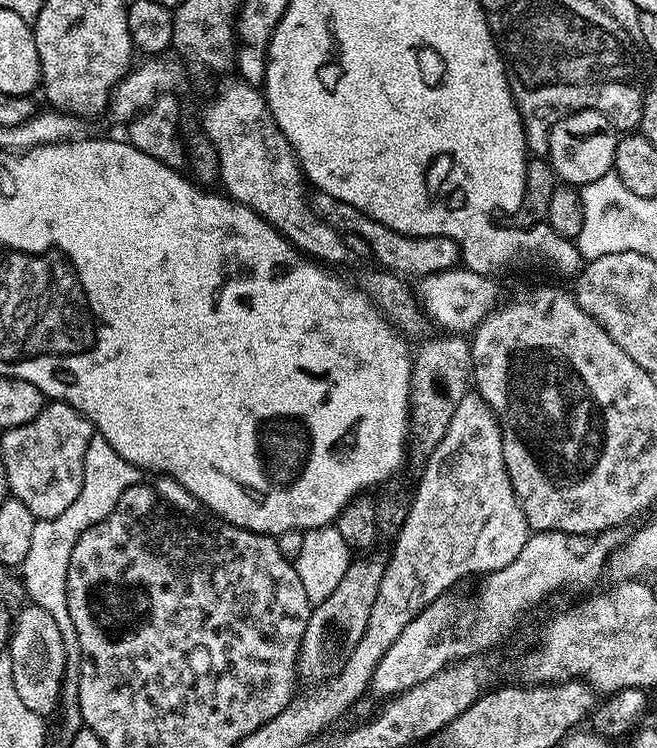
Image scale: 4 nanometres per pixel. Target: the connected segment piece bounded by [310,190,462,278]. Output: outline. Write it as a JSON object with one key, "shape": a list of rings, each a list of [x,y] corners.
{"shape":[[[313,191],[310,196],[310,207],[319,220],[329,224],[337,232],[358,234],[358,238],[364,239],[366,246],[370,246],[371,259],[377,260],[380,263],[377,265],[381,269],[399,274],[401,277],[429,276],[447,268],[457,267],[461,263],[462,251],[456,241],[445,236],[407,236],[398,230],[390,230],[390,226],[382,226],[382,222],[362,214],[362,210],[350,206],[350,202],[342,202],[342,198],[334,198],[334,194]]]}

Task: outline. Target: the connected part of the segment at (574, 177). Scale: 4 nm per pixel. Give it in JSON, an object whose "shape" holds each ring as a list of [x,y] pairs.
{"shape":[[[589,108],[580,112],[569,112],[559,117],[549,131],[546,159],[565,185],[583,186],[597,182],[602,175],[613,171],[617,139],[617,129],[601,113]]]}

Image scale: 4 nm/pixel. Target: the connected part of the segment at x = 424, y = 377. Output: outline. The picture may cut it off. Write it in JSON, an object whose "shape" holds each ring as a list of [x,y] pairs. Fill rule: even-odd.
{"shape":[[[438,334],[428,340],[412,357],[412,381],[408,395],[408,435],[406,460],[412,463],[413,473],[423,472],[430,454],[446,438],[450,418],[458,410],[458,402],[470,391],[472,380],[472,346],[463,335]]]}

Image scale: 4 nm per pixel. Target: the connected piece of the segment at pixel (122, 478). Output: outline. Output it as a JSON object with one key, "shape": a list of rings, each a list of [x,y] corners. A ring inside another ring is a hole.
{"shape":[[[93,433],[83,460],[83,484],[78,498],[56,518],[36,521],[29,553],[20,565],[20,581],[24,585],[25,597],[52,616],[62,638],[65,652],[65,670],[59,697],[62,730],[68,726],[68,708],[72,708],[72,700],[78,700],[78,674],[81,673],[81,646],[78,643],[78,632],[71,621],[69,603],[66,601],[66,574],[69,573],[71,551],[81,534],[106,518],[117,504],[118,498],[130,486],[139,483],[141,478],[141,469],[126,462],[99,433]]]}

